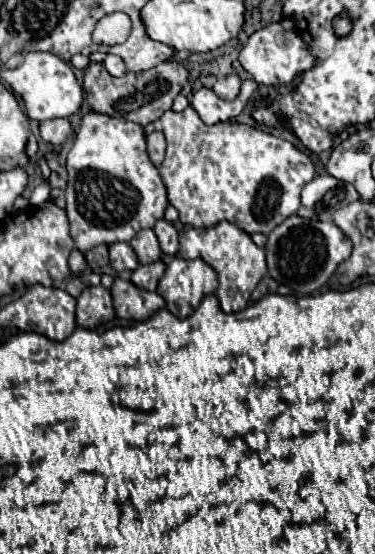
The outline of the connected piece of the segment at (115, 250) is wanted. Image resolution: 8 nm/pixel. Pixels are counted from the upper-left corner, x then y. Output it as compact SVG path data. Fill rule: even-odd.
M113 243L109 247L109 259L115 271L125 271L125 269L133 271L139 265L137 255L129 243Z

